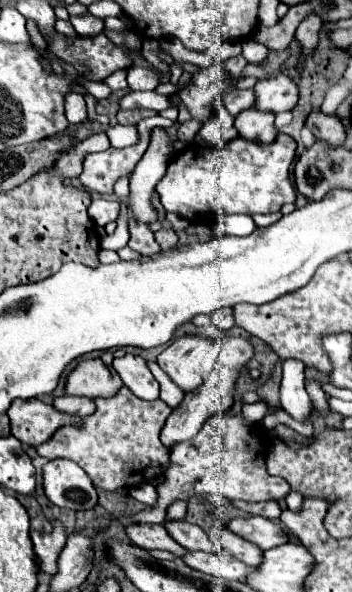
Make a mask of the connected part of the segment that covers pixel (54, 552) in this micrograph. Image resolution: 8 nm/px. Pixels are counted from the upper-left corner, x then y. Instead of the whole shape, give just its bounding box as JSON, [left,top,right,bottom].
[30,520,66,575]

